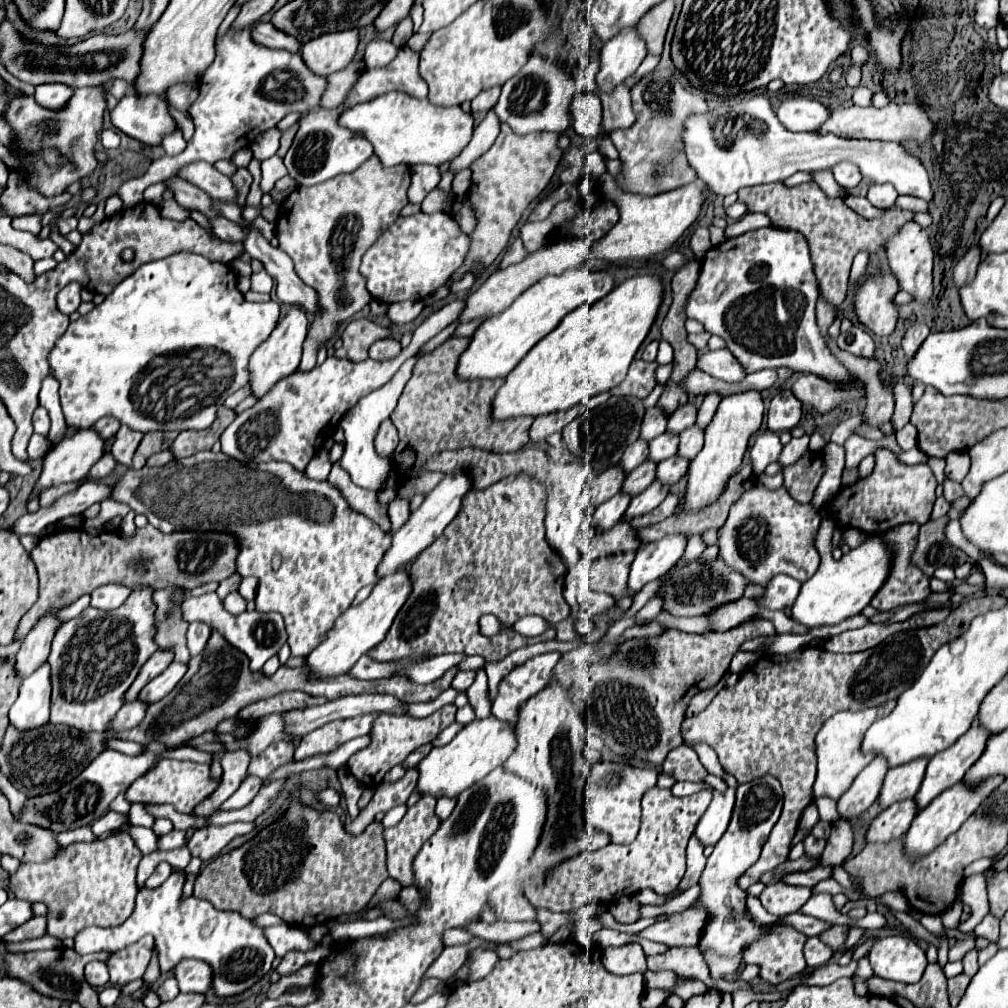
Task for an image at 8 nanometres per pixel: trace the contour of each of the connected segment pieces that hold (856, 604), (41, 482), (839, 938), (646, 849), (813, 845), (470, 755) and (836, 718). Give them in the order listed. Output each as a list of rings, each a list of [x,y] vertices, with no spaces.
[[[822,508],[820,514],[822,521],[814,541],[814,547],[820,553],[820,567],[802,585],[800,595],[792,607],[792,619],[806,627],[836,625],[852,615],[858,615],[884,585],[886,577],[890,575],[892,557],[894,557],[886,541],[880,535],[872,535],[866,537],[856,549],[850,549],[850,553],[842,555],[842,561],[834,561],[832,535],[835,521],[828,515],[826,508]]]
[[[96,429],[76,431],[46,453],[46,457],[42,459],[42,473],[36,481],[32,495],[40,495],[42,489],[52,485],[84,481],[92,465],[104,453],[106,439],[102,439]]]
[[[834,925],[834,929],[828,929],[826,933],[822,933],[822,941],[826,941],[826,945],[830,945],[834,951],[840,951],[844,947],[848,935],[848,927],[846,925]]]
[[[652,787],[642,797],[642,825],[640,825],[638,837],[632,843],[628,843],[628,845],[606,845],[598,851],[584,851],[578,857],[570,857],[570,859],[558,863],[556,867],[550,869],[550,873],[546,873],[542,877],[542,881],[534,881],[534,879],[528,881],[530,883],[530,885],[526,885],[528,901],[534,907],[544,907],[548,911],[558,911],[558,913],[568,913],[568,911],[582,907],[588,901],[612,901],[614,897],[634,895],[642,889],[652,889],[656,895],[672,893],[684,877],[686,845],[688,845],[690,835],[696,829],[696,823],[700,821],[700,817],[704,815],[704,811],[710,805],[710,793],[712,791],[702,791],[702,793],[696,793],[696,795],[690,795],[690,797],[674,797],[668,789]]]
[[[810,835],[806,841],[804,841],[804,847],[806,847],[806,855],[814,857],[817,862],[816,866],[820,866],[820,859],[822,856],[822,849],[826,846],[826,840],[816,839],[813,835]]]
[[[494,715],[486,719],[474,719],[472,723],[464,725],[448,745],[434,747],[418,763],[420,779],[416,791],[420,791],[422,795],[434,795],[436,799],[458,797],[464,789],[468,789],[470,785],[486,777],[492,769],[502,765],[506,757],[510,757],[510,753],[514,751],[514,745],[516,745],[516,733],[514,725],[510,725],[508,721],[500,721]]]
[[[890,699],[882,705],[864,709],[864,711],[842,711],[830,717],[822,725],[822,729],[816,735],[816,759],[818,759],[818,777],[814,783],[814,797],[832,797],[840,799],[842,793],[852,785],[856,775],[874,759],[874,753],[862,753],[862,739],[868,727],[886,717],[896,707],[896,699]]]

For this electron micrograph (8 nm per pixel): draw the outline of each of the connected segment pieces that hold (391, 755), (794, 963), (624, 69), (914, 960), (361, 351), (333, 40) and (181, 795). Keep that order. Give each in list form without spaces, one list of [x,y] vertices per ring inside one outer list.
[[[446,705],[442,709],[438,709],[436,713],[432,713],[430,717],[424,719],[410,719],[406,715],[382,715],[374,721],[374,729],[370,731],[372,735],[372,743],[354,753],[348,759],[348,767],[350,773],[364,785],[364,787],[378,787],[382,783],[382,777],[398,763],[402,763],[412,751],[416,751],[420,745],[432,743],[436,739],[436,735],[446,729],[452,721],[454,721],[454,713],[456,707],[454,705]]]
[[[762,925],[764,927],[764,937],[756,939],[754,943],[750,943],[744,949],[744,963],[746,965],[758,965],[760,967],[760,977],[768,983],[768,985],[780,985],[800,973],[804,973],[806,969],[806,961],[804,961],[804,943],[806,943],[806,935],[796,931],[792,925]]]
[[[626,27],[616,37],[606,41],[600,57],[602,69],[596,75],[596,83],[600,91],[610,93],[616,85],[624,83],[626,77],[636,73],[646,57],[646,43],[638,35],[636,27]]]
[[[900,935],[876,941],[868,959],[878,977],[900,983],[920,981],[928,965],[926,953],[916,945],[916,941]]]
[[[354,319],[342,333],[342,346],[337,349],[334,356],[360,362],[368,359],[370,345],[378,339],[388,339],[390,329],[380,327],[368,319]]]
[[[338,31],[338,33],[324,33],[316,39],[310,39],[302,47],[302,61],[304,65],[320,77],[328,77],[330,73],[336,73],[344,69],[358,47],[358,31]]]
[[[158,761],[156,769],[152,769],[150,773],[142,775],[138,781],[132,783],[132,787],[128,789],[128,801],[138,801],[144,805],[160,805],[160,803],[168,803],[172,805],[178,813],[192,813],[194,807],[198,803],[202,803],[204,799],[208,799],[216,787],[220,785],[218,779],[210,777],[210,765],[208,763],[192,763],[192,761]]]

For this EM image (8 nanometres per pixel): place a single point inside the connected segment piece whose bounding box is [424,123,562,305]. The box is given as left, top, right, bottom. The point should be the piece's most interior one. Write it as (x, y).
(517, 168)

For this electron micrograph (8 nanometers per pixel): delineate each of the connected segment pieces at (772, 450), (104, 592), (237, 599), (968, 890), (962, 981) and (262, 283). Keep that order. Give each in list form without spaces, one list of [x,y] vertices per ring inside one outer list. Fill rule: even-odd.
[[[766,431],[766,433],[758,435],[754,445],[752,445],[752,449],[750,449],[750,459],[752,459],[754,475],[760,475],[766,469],[766,465],[778,461],[780,451],[782,451],[782,443],[778,439],[778,433]]]
[[[102,585],[92,591],[92,607],[102,609],[102,611],[112,611],[118,609],[130,595],[132,589],[124,585]]]
[[[230,591],[224,599],[224,609],[228,609],[228,613],[232,615],[240,615],[246,609],[246,601],[240,597],[238,591]]]
[[[970,875],[964,881],[962,887],[962,897],[960,901],[972,909],[972,915],[968,921],[960,923],[956,929],[960,933],[972,933],[974,927],[984,919],[988,913],[988,895],[986,895],[986,881],[984,875]]]
[[[964,973],[958,975],[958,977],[948,979],[948,995],[950,995],[950,1005],[952,1007],[956,1007],[960,1003],[960,999],[962,999],[968,983],[970,983],[970,977],[964,975]]]
[[[265,270],[251,275],[251,290],[259,293],[270,293],[274,279]]]

